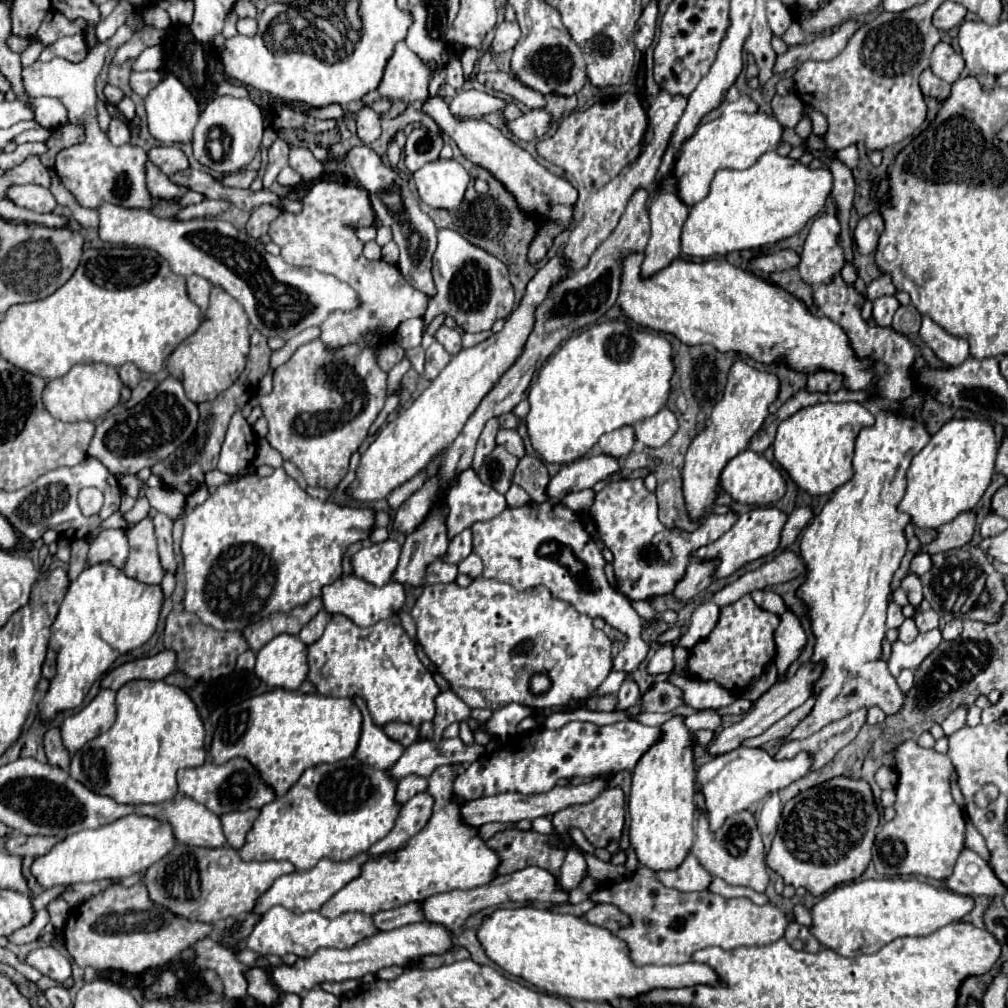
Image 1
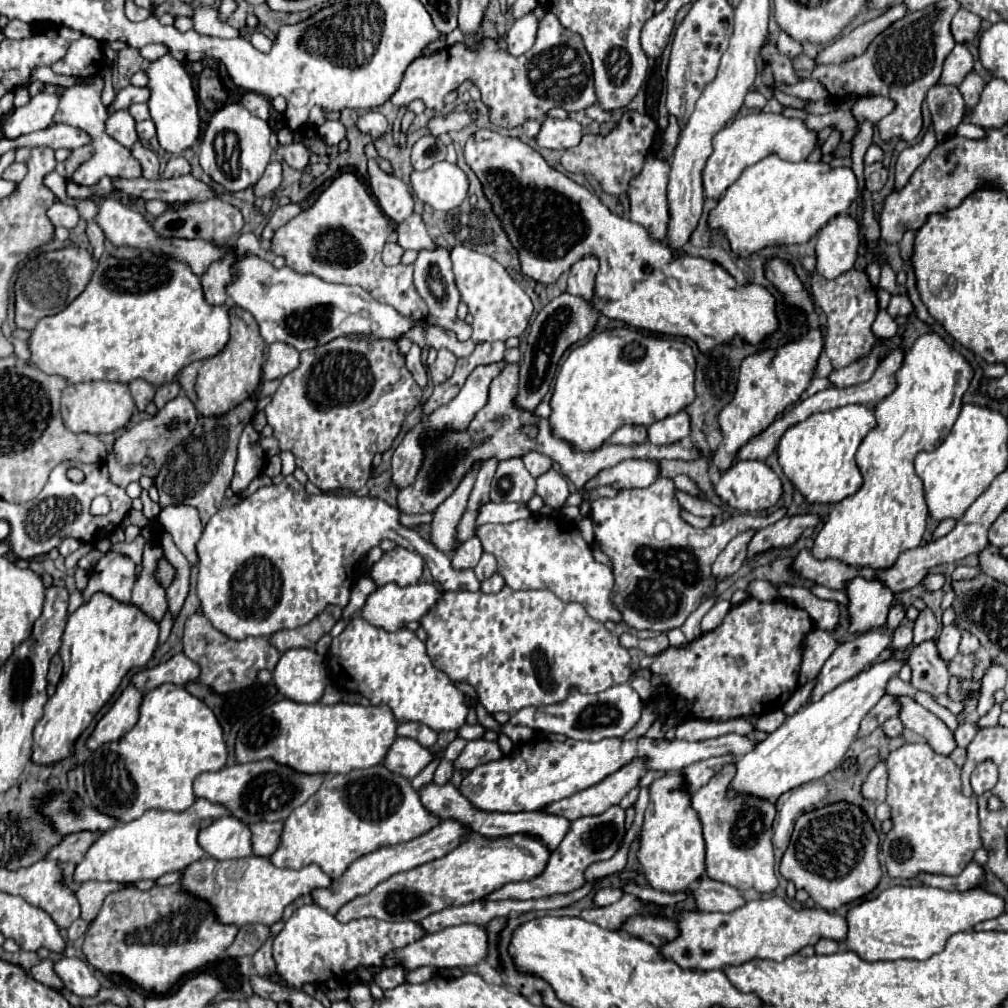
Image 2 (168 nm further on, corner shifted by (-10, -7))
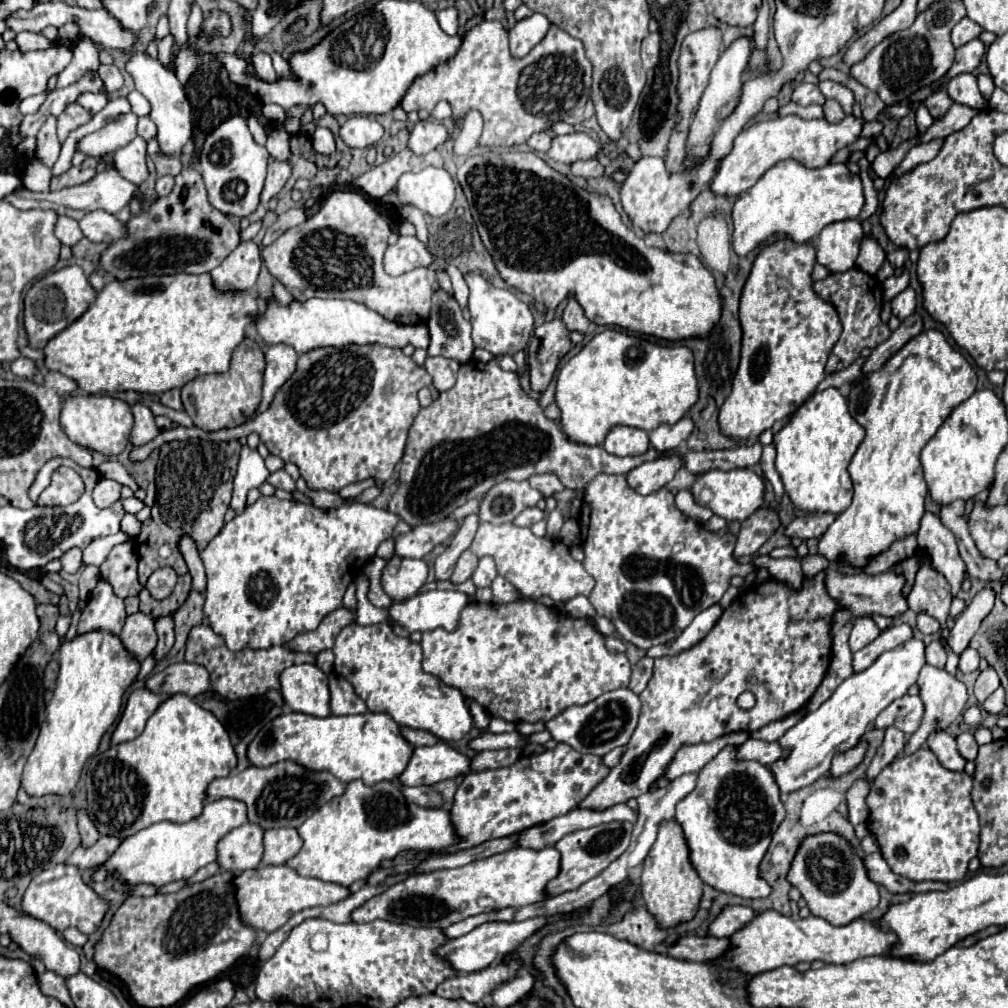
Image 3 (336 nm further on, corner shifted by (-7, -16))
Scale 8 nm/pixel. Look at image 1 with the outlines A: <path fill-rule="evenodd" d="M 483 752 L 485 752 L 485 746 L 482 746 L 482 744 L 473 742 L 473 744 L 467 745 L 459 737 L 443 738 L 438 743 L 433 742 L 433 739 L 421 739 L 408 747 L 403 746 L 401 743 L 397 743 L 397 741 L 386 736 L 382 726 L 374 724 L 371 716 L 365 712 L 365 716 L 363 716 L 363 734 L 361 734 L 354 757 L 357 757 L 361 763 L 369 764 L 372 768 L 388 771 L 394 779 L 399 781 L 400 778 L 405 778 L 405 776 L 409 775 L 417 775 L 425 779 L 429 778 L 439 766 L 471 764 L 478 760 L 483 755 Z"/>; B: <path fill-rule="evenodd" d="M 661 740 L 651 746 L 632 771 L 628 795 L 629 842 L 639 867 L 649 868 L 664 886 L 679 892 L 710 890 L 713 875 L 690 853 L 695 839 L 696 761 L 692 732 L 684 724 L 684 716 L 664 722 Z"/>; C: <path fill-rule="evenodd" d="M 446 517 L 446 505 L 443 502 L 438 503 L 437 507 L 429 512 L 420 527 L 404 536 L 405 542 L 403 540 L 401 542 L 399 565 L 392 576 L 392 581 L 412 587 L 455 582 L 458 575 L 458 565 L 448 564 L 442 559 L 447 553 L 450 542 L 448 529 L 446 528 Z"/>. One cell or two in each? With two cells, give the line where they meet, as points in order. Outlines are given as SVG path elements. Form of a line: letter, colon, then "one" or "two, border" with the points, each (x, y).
A: two, border (406, 747), (397, 759), (388, 771)
B: two, border (690, 853), (677, 867), (670, 870), (660, 870), (655, 873)
C: two, border (441, 559), (435, 558), (426, 566), (424, 570), (424, 581), (426, 583)

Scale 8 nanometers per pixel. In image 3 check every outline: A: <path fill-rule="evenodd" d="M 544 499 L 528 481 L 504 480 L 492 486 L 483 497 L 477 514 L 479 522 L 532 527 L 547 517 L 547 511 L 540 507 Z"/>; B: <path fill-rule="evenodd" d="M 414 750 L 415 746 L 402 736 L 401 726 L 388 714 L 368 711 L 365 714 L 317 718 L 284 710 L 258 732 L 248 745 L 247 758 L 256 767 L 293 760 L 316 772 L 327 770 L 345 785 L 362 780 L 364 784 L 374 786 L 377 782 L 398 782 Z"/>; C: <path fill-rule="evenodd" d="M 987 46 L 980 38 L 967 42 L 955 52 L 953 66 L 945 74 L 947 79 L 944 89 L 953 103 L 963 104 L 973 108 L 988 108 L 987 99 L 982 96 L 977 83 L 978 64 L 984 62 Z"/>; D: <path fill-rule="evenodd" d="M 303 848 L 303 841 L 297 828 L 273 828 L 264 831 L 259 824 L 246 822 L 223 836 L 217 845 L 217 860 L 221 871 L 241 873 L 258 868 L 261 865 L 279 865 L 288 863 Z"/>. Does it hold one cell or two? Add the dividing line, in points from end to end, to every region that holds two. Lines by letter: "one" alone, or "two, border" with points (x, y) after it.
A: two, border (539, 506), (526, 507), (513, 522)
B: one
C: two, border (975, 73), (958, 73), (947, 80)
D: two, border (264, 831), (263, 848), (261, 864)

